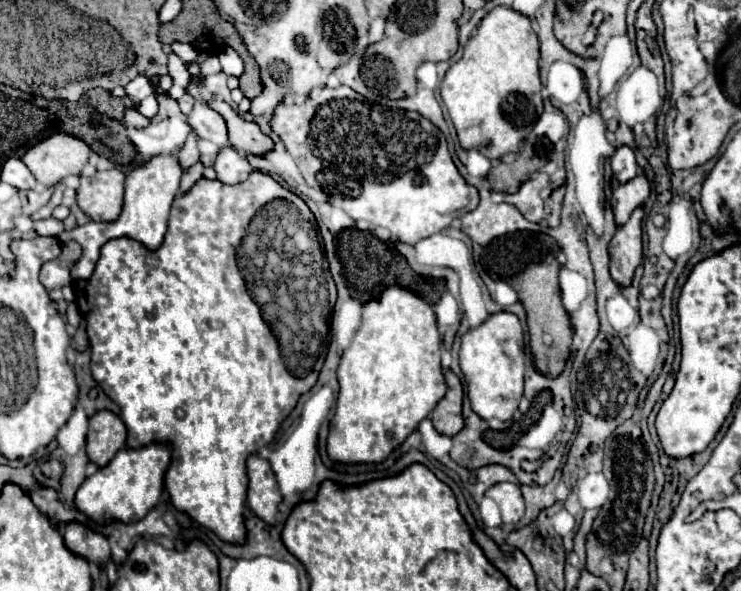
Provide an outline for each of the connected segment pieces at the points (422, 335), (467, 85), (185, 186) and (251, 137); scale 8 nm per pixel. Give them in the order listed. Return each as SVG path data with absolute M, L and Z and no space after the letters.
M392 286L362 308L362 326L338 366L338 404L326 452L342 464L378 464L398 448L446 394L440 366L442 336L432 306L406 288Z
M496 6L482 18L464 56L448 68L440 84L440 96L464 150L478 150L488 160L500 160L518 150L542 114L538 58L538 38L528 16Z
M196 162L192 168L186 170L186 174L184 174L182 180L180 180L180 192L182 192L182 194L186 194L186 192L200 180L202 170L204 170L204 166L202 166L200 162Z
M210 102L210 106L220 112L228 124L228 138L230 144L236 150L244 150L246 154L254 156L266 156L270 150L274 150L274 142L264 136L254 122L244 122L226 102Z

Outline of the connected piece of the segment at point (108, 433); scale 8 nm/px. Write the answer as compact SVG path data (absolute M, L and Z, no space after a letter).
M96 412L90 422L90 432L86 438L86 454L90 462L98 468L106 466L114 454L124 448L126 444L126 426L124 422L112 412Z

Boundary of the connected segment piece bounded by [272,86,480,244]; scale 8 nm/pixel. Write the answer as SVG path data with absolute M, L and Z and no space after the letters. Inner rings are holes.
M338 86L334 90L322 90L320 98L312 102L282 102L276 108L272 128L296 160L308 186L328 194L328 200L334 206L340 206L352 220L384 226L404 244L416 244L422 238L442 232L460 214L470 212L478 206L478 190L466 184L458 174L448 154L444 134L418 112L380 106L366 100L348 86ZM328 142L338 142L338 156L320 156L324 154L320 152L320 148L328 148Z

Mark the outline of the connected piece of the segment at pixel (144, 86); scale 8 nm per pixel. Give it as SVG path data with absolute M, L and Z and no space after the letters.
M138 74L138 76L126 86L128 98L132 98L132 100L136 100L136 102L144 100L144 98L150 96L152 92L154 92L154 90L152 90L152 86L150 86L150 82L148 82L148 76L144 76L144 74Z

